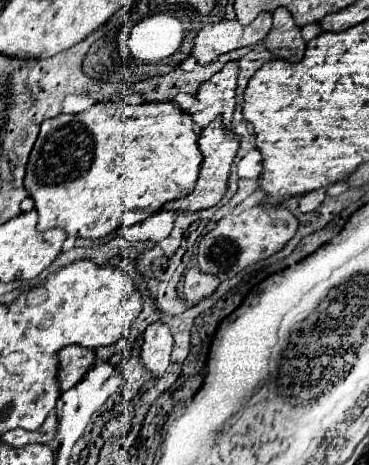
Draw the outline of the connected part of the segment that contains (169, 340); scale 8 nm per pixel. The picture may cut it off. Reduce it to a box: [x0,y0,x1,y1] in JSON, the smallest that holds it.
[141,322,173,376]

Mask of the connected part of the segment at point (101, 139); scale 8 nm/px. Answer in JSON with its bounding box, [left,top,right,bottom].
[25,102,203,238]

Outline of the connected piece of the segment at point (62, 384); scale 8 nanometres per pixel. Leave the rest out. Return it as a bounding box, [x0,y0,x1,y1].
[57,346,95,392]

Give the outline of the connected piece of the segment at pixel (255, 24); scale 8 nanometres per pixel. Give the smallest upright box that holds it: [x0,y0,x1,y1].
[191,12,271,64]

